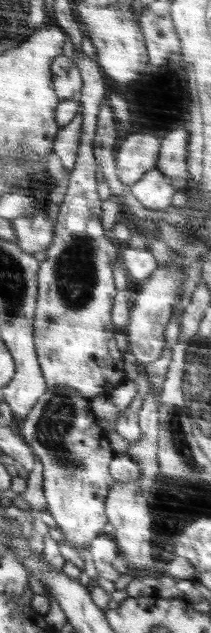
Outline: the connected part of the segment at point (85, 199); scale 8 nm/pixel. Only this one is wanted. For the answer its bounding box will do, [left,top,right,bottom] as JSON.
[34,50,126,400]

